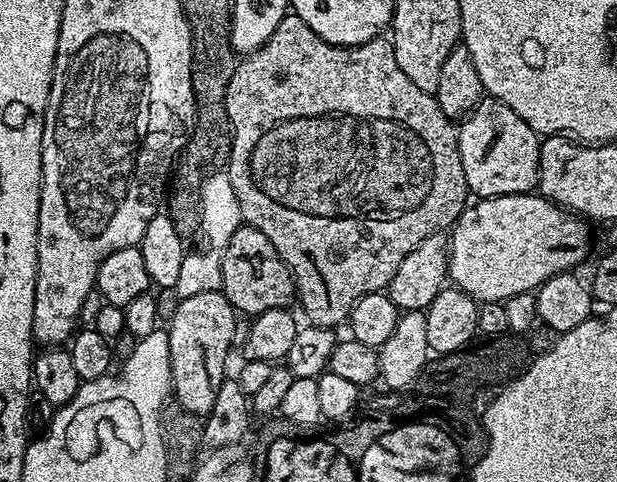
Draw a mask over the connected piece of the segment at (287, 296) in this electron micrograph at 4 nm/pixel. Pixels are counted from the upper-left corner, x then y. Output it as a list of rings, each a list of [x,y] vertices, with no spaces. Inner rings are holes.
[[[242,226],[230,238],[220,253],[222,266],[222,291],[237,313],[248,318],[262,315],[266,310],[288,308],[296,300],[296,280],[292,271],[282,262],[270,238],[257,228]]]

